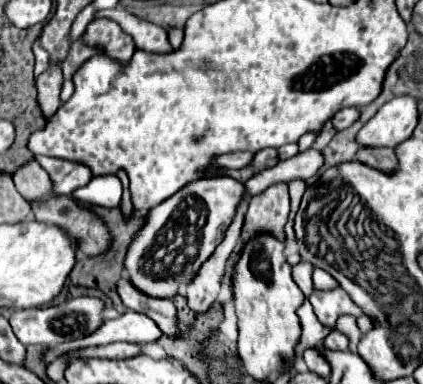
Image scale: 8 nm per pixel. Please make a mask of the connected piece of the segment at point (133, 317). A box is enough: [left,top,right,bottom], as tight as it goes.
[44,310,160,366]

